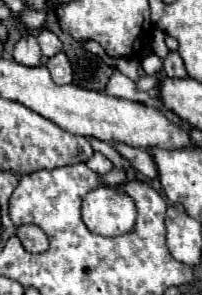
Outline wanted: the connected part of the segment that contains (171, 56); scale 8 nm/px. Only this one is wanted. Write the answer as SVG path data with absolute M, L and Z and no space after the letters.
M168 52L164 60L164 74L170 78L186 78L186 68L178 52Z

